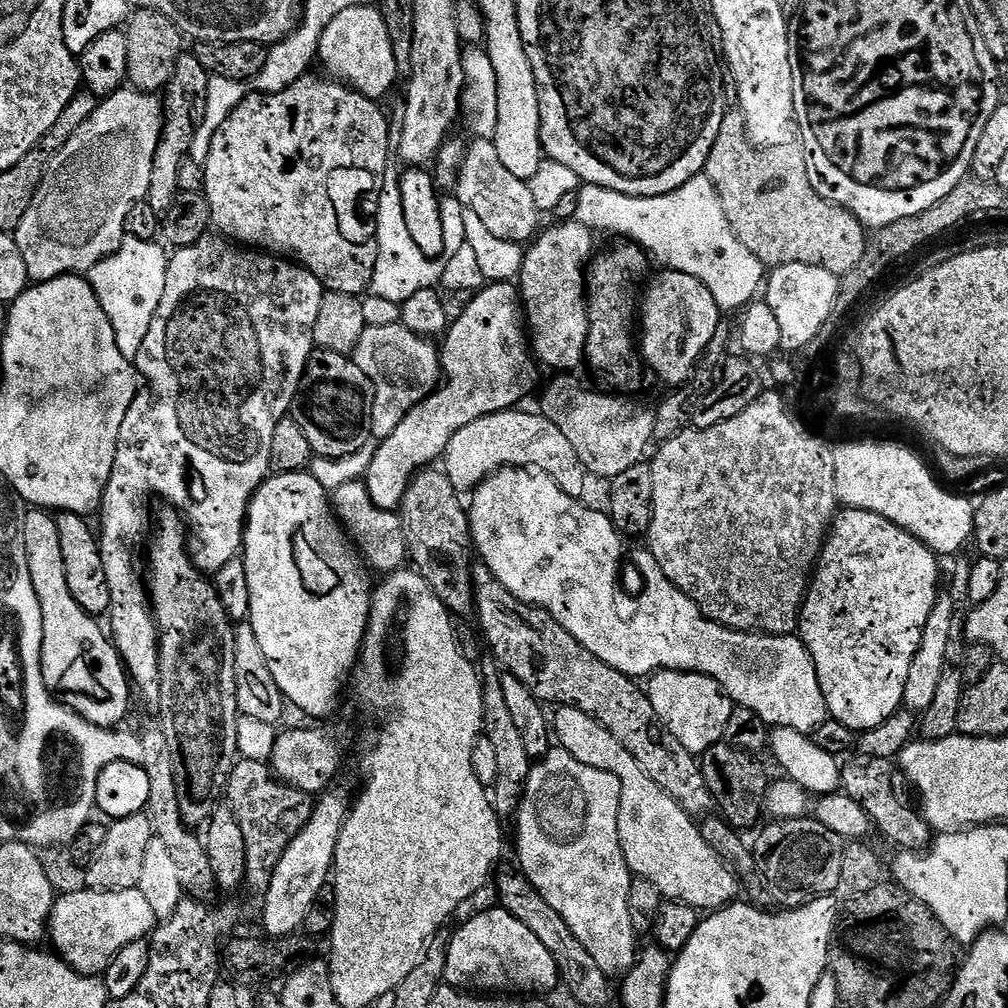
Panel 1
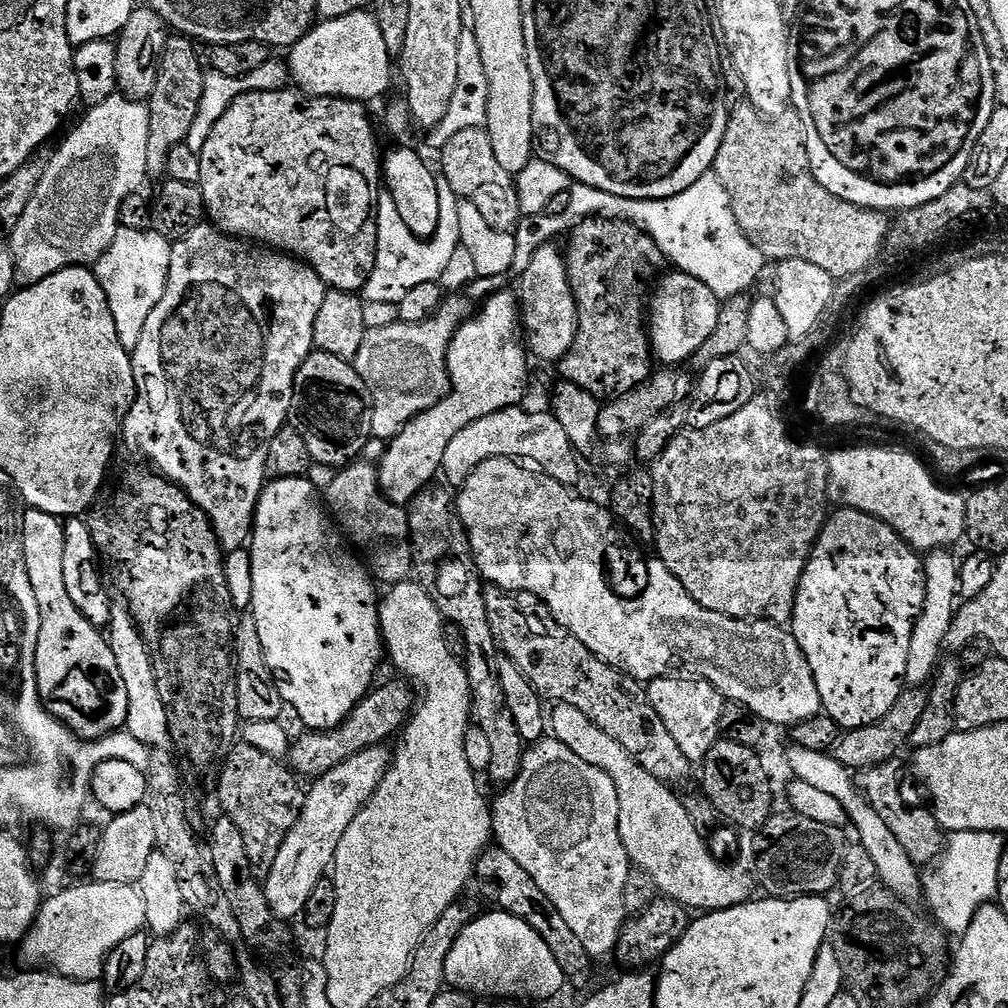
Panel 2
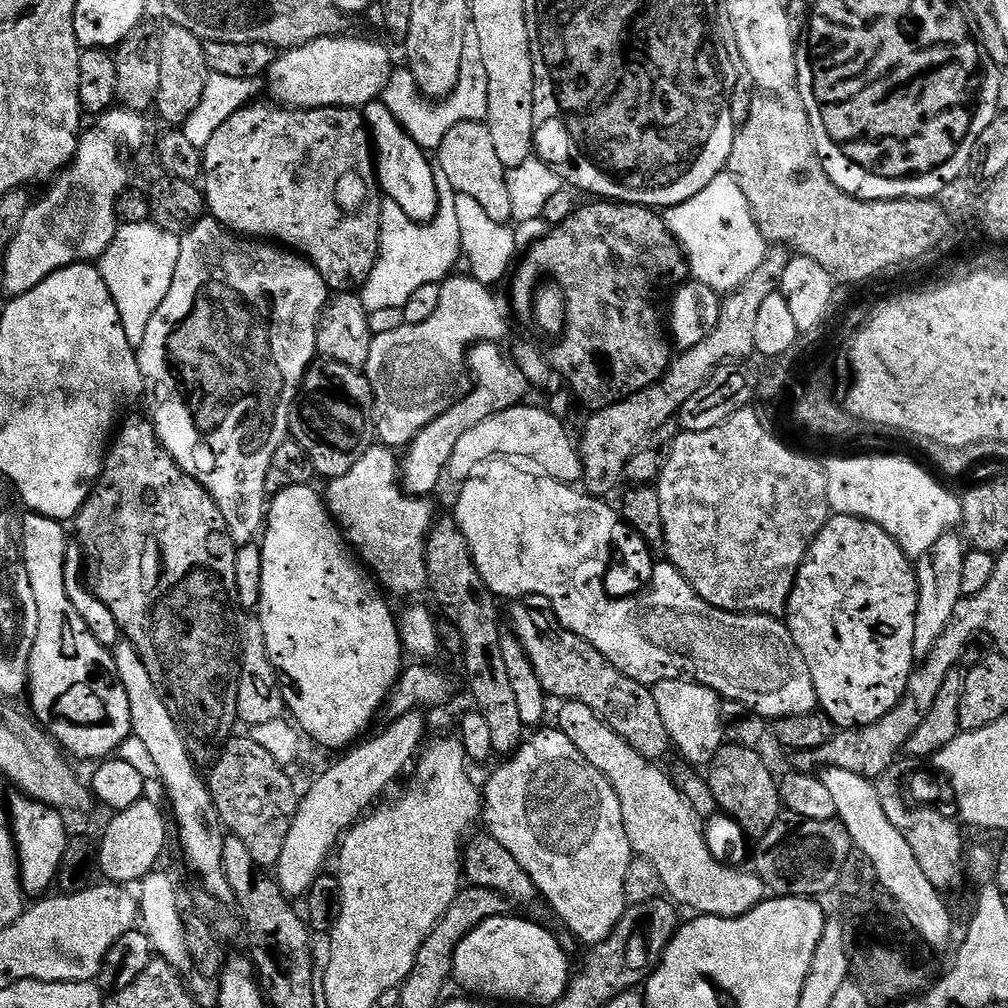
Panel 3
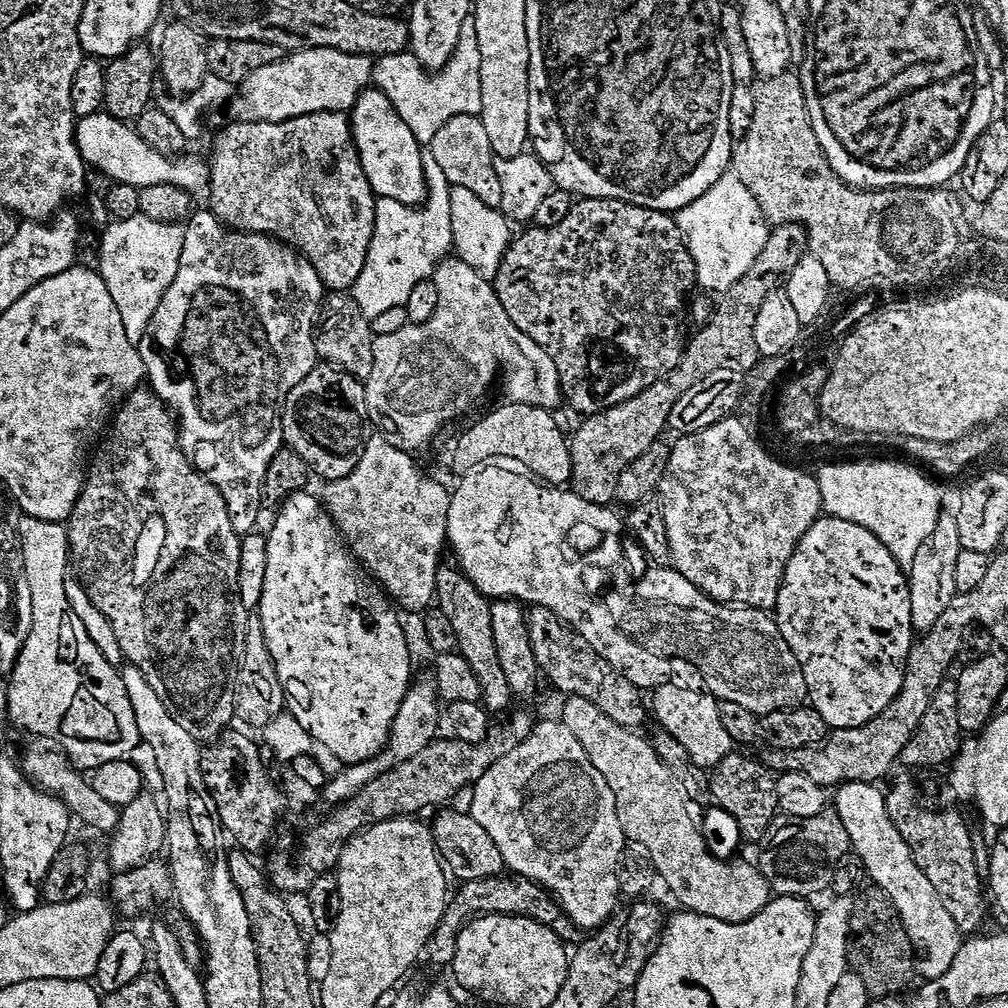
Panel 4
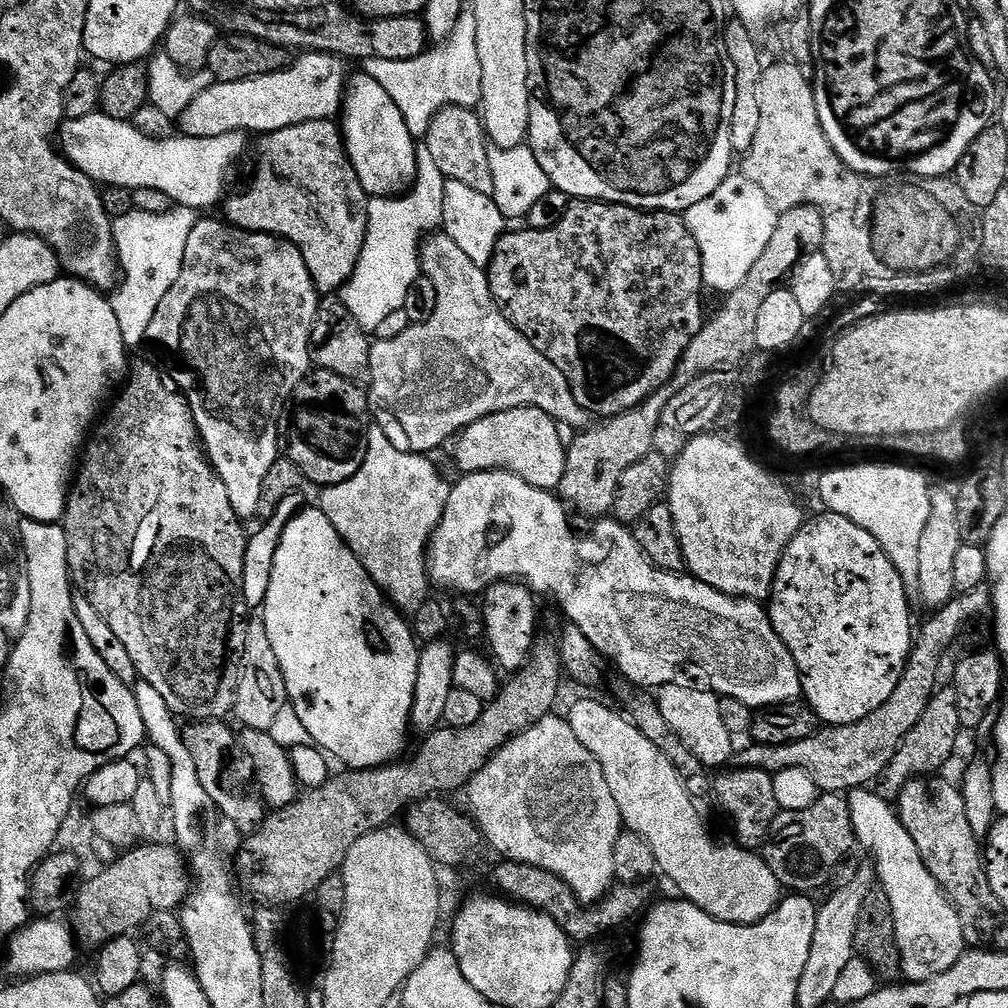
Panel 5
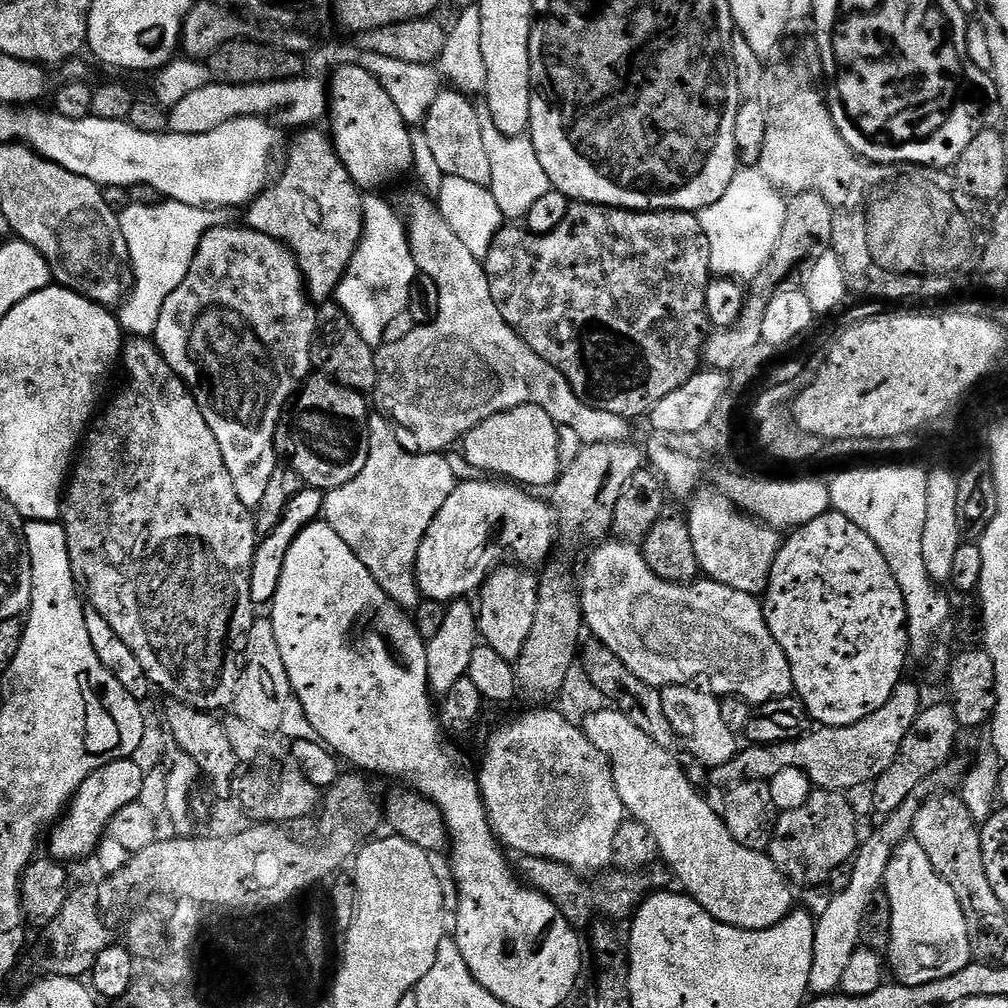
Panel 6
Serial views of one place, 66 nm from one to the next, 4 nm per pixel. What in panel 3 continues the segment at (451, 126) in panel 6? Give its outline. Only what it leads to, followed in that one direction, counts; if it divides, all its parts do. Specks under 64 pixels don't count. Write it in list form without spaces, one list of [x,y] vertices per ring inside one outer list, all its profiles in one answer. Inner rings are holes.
[[[468,121],[455,125],[446,134],[446,138],[442,138],[434,160],[443,183],[445,180],[453,188],[453,193],[474,198],[474,202],[479,202],[482,210],[494,218],[494,222],[508,224],[512,220],[510,194],[507,193],[505,180],[506,169],[502,162],[498,162],[498,154],[494,154],[494,140],[490,138],[487,123]]]

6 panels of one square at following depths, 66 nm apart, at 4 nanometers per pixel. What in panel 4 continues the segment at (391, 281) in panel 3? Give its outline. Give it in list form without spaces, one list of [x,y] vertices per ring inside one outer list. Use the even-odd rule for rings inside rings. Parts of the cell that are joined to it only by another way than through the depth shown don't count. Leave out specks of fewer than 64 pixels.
[[[435,170],[429,171],[426,179],[428,198],[418,208],[393,200],[376,201],[376,221],[370,254],[356,287],[350,292],[351,299],[355,300],[362,314],[369,320],[378,318],[378,314],[386,310],[404,307],[414,286],[423,280],[433,279],[438,265],[453,251],[448,179],[446,174]]]

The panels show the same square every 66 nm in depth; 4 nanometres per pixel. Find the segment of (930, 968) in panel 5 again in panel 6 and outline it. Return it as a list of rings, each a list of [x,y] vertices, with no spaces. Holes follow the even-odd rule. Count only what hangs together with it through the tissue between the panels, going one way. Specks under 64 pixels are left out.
[[[909,838],[897,847],[882,884],[890,898],[892,911],[892,940],[886,949],[886,960],[890,965],[891,975],[893,972],[896,975],[893,977],[899,983],[913,988],[938,982],[942,978],[950,978],[950,974],[958,974],[958,970],[966,970],[966,966],[973,963],[972,929],[961,893],[955,892],[940,877],[938,870],[934,870],[926,850],[922,850],[916,840]]]

